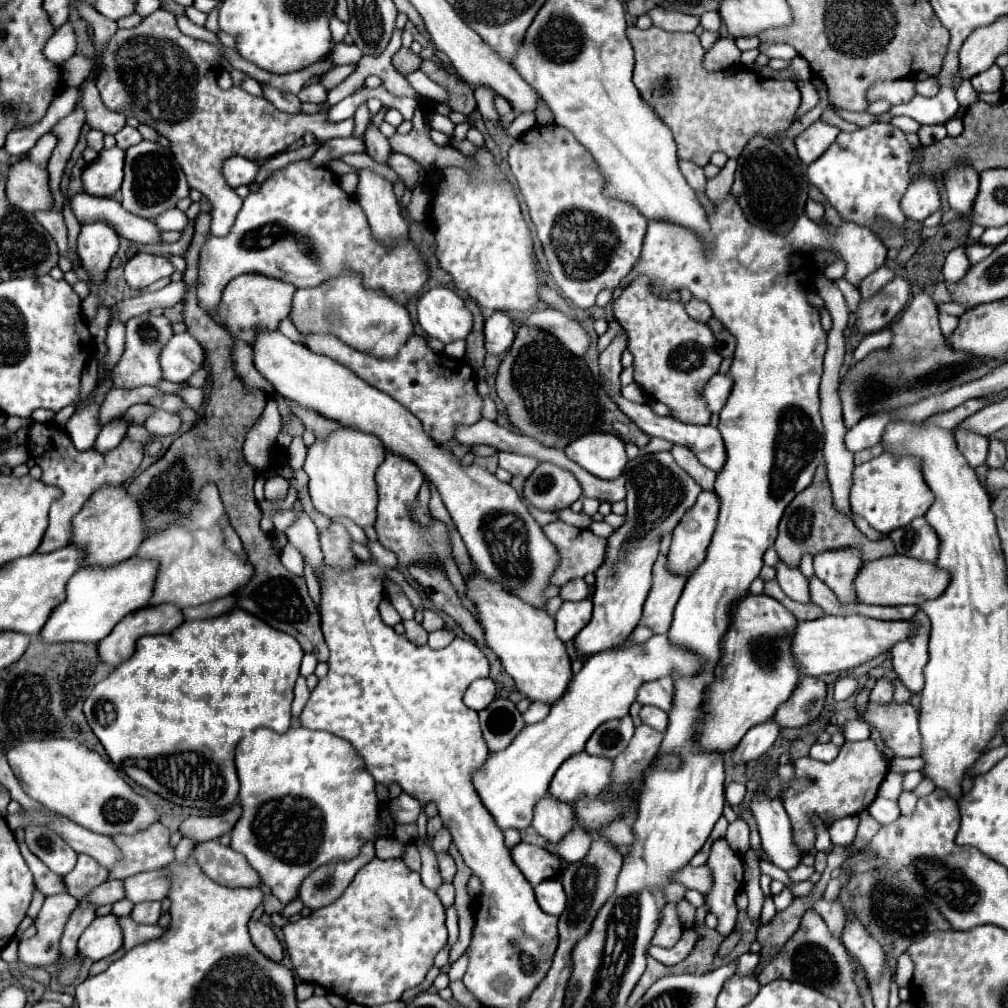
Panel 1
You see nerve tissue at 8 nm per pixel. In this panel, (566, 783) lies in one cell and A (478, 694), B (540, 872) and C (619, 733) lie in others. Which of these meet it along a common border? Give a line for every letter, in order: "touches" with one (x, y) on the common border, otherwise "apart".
A: apart
B: apart
C: touches (598, 755)

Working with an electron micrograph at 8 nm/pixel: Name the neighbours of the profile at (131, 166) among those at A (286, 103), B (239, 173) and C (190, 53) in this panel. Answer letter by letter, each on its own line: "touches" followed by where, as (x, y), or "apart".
A: apart
B: apart
C: touches (180, 166)

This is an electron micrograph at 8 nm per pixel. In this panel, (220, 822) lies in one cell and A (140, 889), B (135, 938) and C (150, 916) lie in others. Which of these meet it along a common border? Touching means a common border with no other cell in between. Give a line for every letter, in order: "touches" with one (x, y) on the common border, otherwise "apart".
A: apart
B: apart
C: apart

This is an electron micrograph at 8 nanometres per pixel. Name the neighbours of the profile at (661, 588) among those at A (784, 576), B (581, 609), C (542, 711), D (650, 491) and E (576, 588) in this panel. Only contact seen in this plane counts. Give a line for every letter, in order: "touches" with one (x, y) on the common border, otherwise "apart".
A: apart
B: apart
C: apart
D: touches (649, 588)
E: apart

